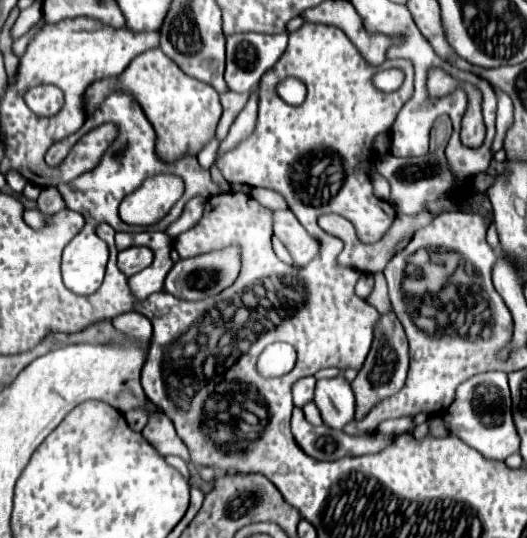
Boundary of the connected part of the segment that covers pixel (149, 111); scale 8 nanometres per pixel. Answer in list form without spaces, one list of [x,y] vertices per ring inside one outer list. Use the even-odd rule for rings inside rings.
[[[159,48],[147,50],[139,54],[119,76],[95,80],[83,94],[83,110],[91,116],[97,106],[111,94],[111,92],[127,92],[137,102],[141,102],[141,110],[145,112],[147,120],[155,128],[157,134],[157,156],[163,162],[177,162],[185,156],[197,156],[201,148],[215,136],[215,128],[221,118],[221,102],[219,94],[209,86],[203,84],[179,70],[175,62],[171,62]]]

